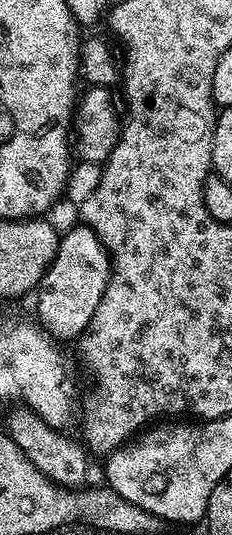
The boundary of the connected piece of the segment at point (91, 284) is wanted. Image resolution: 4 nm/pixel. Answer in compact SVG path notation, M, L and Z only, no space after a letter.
M80 222L77 225L61 235L54 262L50 262L46 274L40 279L40 287L34 293L39 323L57 341L75 341L88 327L112 278L112 258L103 241L87 224Z

